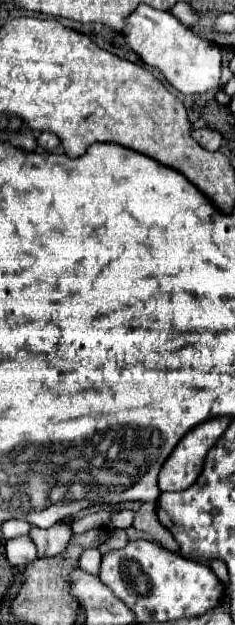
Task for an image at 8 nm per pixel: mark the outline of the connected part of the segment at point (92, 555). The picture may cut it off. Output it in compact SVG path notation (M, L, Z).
M85 550L81 560L79 560L79 568L87 570L93 576L99 574L99 564L101 564L101 552L99 550Z

